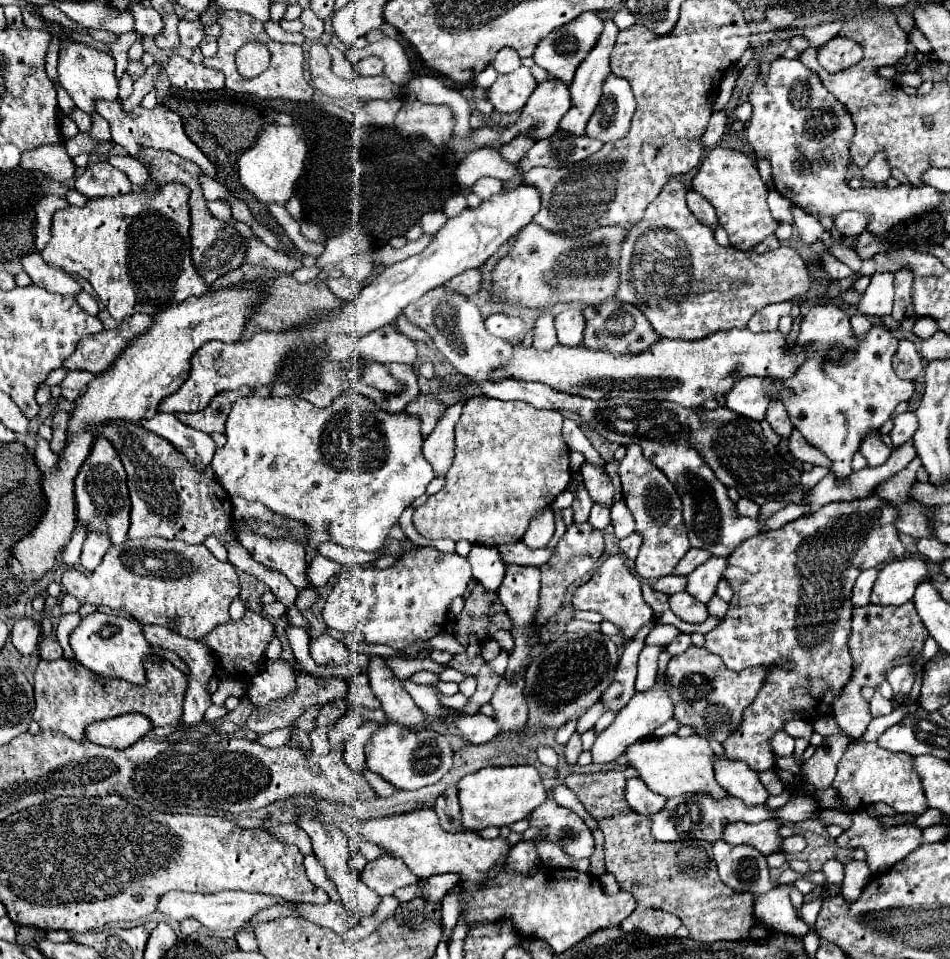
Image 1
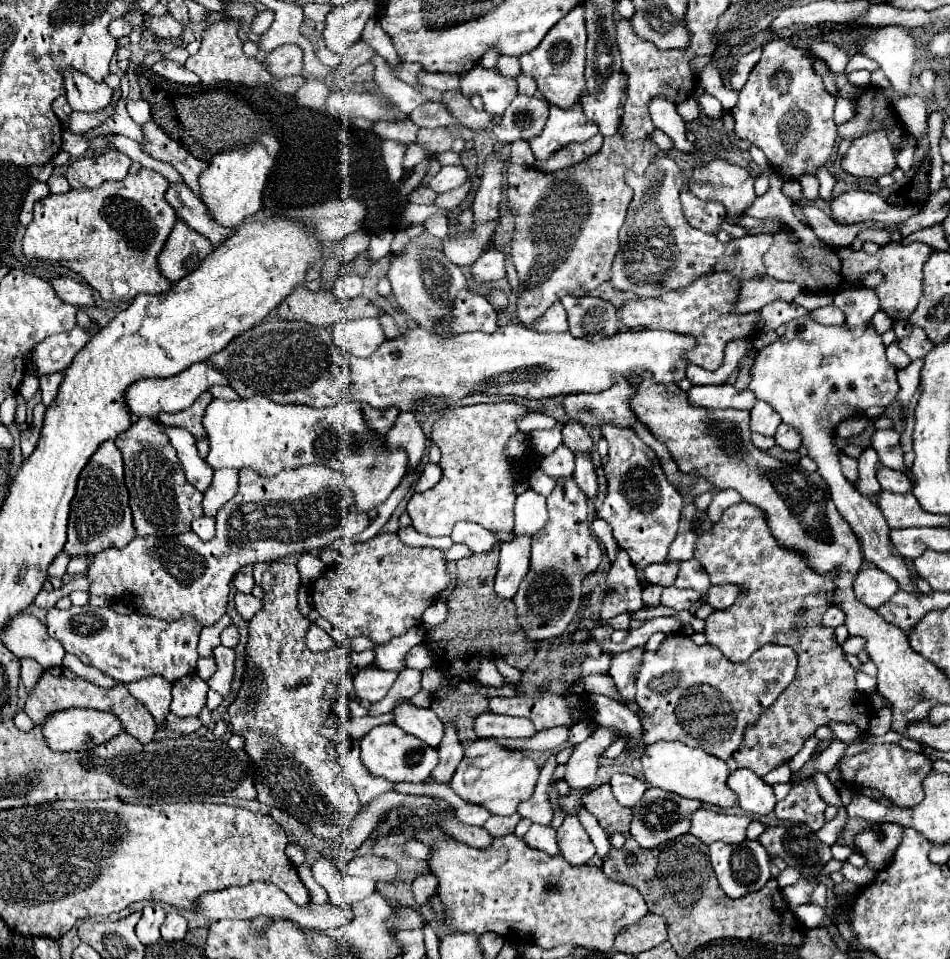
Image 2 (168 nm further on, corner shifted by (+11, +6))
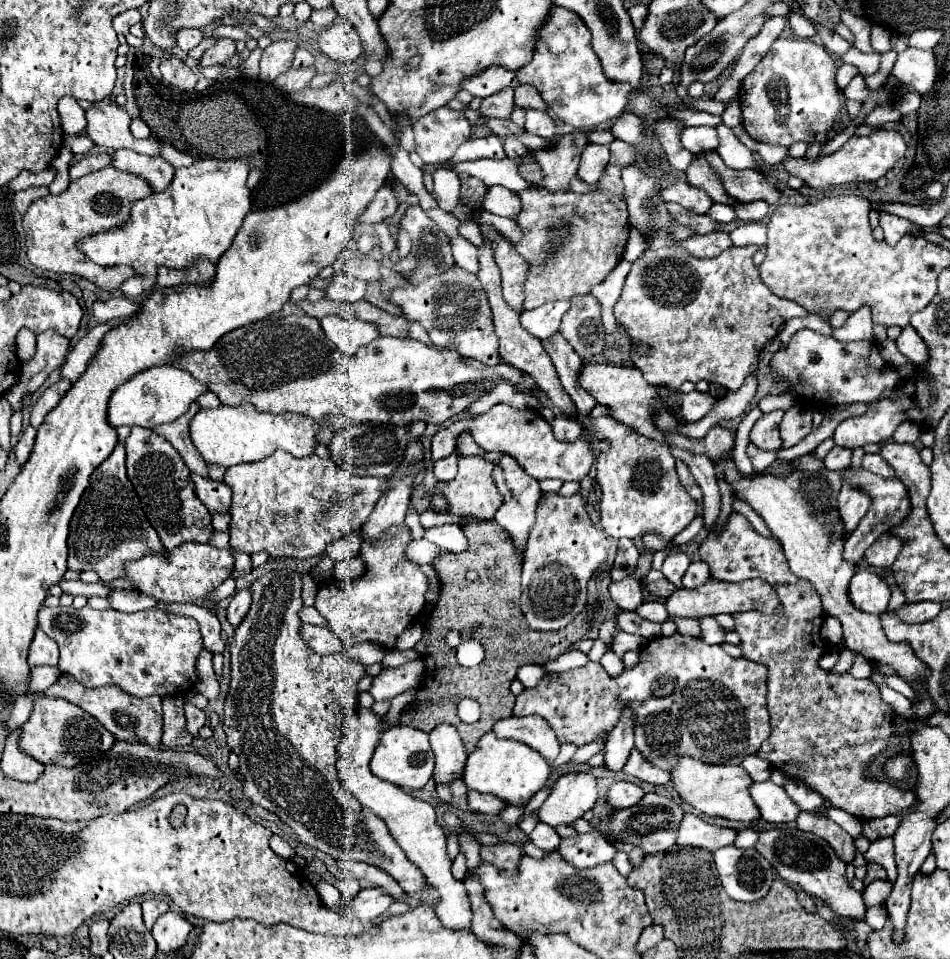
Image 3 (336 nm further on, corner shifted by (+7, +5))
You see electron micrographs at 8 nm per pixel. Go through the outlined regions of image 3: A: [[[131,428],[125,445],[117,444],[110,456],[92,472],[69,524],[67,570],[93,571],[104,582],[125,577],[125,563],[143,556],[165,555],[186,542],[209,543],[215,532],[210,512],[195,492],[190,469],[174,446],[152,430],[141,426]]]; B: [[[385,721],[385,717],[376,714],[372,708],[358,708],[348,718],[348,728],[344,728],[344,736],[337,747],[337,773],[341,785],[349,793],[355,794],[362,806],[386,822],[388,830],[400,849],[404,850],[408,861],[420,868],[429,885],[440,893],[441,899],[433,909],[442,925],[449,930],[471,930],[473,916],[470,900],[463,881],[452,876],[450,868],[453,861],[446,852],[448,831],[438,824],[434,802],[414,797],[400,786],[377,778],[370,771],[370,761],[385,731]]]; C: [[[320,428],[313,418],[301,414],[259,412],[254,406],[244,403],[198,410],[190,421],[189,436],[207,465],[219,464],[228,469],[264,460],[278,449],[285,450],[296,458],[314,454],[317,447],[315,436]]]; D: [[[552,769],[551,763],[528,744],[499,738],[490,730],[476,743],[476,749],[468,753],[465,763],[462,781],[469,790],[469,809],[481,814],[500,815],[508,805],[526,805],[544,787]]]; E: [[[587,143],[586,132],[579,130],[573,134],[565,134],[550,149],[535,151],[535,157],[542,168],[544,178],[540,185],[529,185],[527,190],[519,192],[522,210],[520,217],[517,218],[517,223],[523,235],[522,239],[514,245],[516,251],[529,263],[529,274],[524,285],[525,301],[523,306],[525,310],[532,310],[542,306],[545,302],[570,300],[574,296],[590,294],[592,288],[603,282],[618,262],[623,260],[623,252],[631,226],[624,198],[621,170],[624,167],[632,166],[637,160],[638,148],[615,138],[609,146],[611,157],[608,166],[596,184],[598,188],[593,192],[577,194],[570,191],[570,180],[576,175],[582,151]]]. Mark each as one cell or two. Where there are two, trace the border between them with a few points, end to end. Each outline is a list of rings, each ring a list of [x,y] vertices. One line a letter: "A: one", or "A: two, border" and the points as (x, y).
A: two, border (125, 445), (127, 479), (133, 486), (149, 523), (155, 529), (161, 543), (167, 550)
B: one
C: one
D: two, border (469, 791), (491, 793), (508, 804)
E: two, border (540, 185), (552, 191), (569, 191)

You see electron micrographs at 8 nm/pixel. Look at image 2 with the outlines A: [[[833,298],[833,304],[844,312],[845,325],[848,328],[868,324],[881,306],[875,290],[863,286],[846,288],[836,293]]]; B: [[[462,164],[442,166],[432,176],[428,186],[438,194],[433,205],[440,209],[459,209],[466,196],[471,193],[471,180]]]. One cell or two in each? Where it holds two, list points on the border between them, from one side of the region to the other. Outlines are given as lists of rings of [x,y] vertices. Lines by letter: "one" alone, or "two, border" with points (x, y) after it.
A: one
B: two, border (468, 177), (461, 185), (438, 194)

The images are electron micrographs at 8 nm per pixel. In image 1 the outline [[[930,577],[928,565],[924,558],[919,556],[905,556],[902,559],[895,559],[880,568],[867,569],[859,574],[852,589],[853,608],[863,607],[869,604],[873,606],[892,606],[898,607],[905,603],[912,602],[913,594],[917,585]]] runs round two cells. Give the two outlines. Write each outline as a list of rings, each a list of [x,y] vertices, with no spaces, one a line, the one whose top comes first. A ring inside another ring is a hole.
[[[905,556],[880,566],[870,596],[873,606],[898,607],[912,602],[917,585],[930,577],[928,565],[919,556]]]
[[[871,568],[859,574],[859,578],[856,579],[852,589],[851,601],[853,608],[859,608],[870,604],[870,596],[878,573],[878,568]]]

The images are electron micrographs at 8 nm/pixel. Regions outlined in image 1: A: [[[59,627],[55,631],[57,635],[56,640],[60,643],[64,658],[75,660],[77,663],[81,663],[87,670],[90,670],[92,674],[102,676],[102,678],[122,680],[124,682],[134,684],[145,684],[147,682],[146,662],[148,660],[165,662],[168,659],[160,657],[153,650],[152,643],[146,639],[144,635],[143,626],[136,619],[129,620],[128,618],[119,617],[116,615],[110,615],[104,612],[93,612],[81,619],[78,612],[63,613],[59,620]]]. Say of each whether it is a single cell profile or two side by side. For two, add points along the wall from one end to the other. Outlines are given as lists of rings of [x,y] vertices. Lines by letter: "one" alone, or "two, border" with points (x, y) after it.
A: two, border (81, 619), (68, 635), (68, 642), (74, 659)

